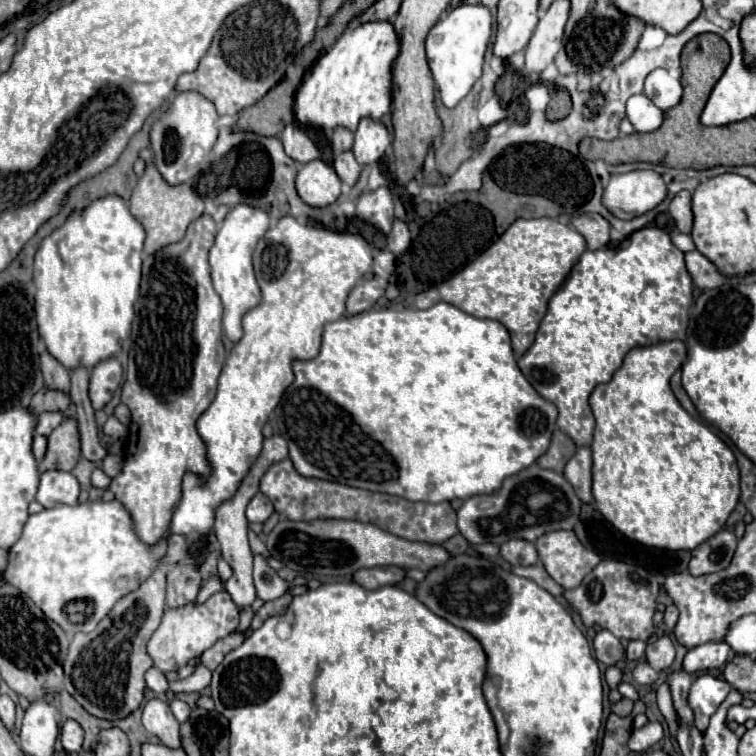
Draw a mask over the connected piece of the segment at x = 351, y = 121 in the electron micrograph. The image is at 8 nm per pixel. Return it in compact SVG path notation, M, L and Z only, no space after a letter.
M369 21L347 29L305 73L295 95L297 121L331 129L341 125L355 131L361 117L381 119L391 107L391 71L399 49L399 35L391 21Z

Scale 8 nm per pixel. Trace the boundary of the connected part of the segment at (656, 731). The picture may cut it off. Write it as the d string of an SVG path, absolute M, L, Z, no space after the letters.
M657 721L655 723L647 723L645 727L633 731L629 747L631 747L631 751L641 753L641 751L649 749L651 745L655 745L661 737L663 737L663 725L657 723Z

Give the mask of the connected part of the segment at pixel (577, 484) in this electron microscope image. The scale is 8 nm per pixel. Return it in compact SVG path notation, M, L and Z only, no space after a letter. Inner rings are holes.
M577 447L573 457L565 463L563 477L573 485L575 493L583 503L591 503L591 449L589 447Z

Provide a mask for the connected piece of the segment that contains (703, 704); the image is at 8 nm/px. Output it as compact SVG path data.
M703 673L693 681L691 691L689 691L689 705L695 713L695 725L701 731L705 731L709 717L717 711L719 703L723 703L729 691L731 687L727 681L717 679L709 673Z

